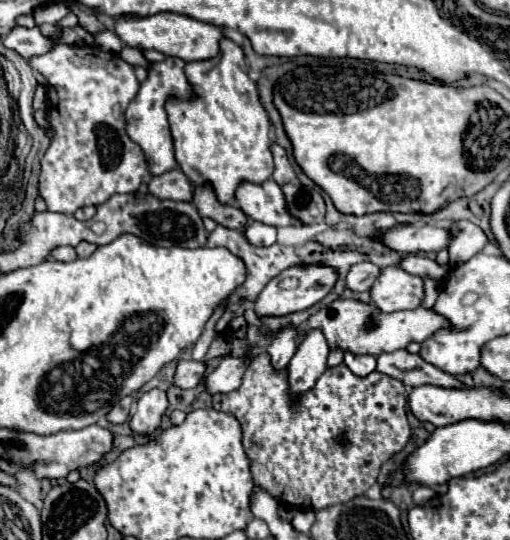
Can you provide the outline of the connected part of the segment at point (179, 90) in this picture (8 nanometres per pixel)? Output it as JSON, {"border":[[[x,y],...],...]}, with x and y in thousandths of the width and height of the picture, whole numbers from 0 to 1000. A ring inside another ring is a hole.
{"border":[[[327,107],[320,115],[296,119],[292,126],[292,141],[288,148],[276,156],[273,174],[265,178],[265,185],[257,189],[257,196],[249,200],[249,248],[257,252],[261,263],[269,263],[288,293],[292,304],[292,319],[300,326],[324,322],[331,315],[347,311],[347,296],[339,285],[339,256],[331,244],[331,226],[327,226],[327,211],[324,211],[324,189],[331,178],[347,178],[347,181],[371,181],[378,178],[378,167],[363,144],[363,115],[355,107]]]}

